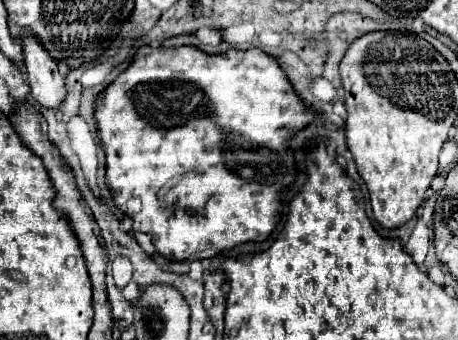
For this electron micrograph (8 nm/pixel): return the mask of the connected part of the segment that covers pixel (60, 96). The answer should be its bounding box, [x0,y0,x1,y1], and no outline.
[22,34,66,108]

